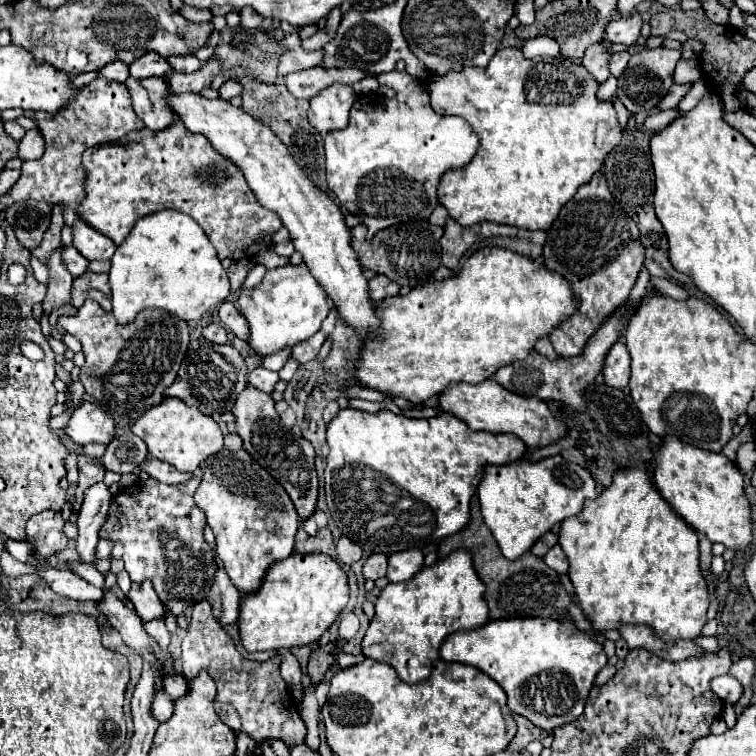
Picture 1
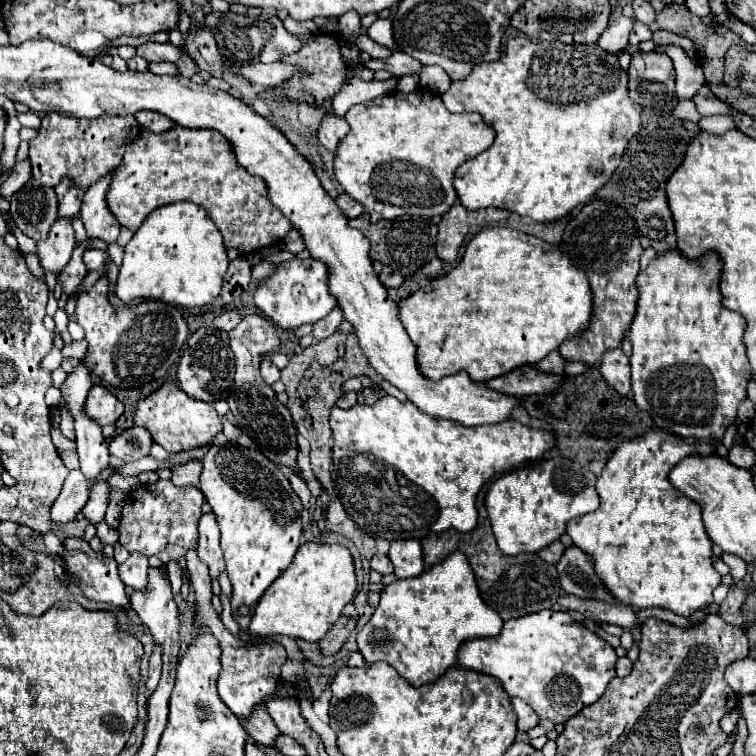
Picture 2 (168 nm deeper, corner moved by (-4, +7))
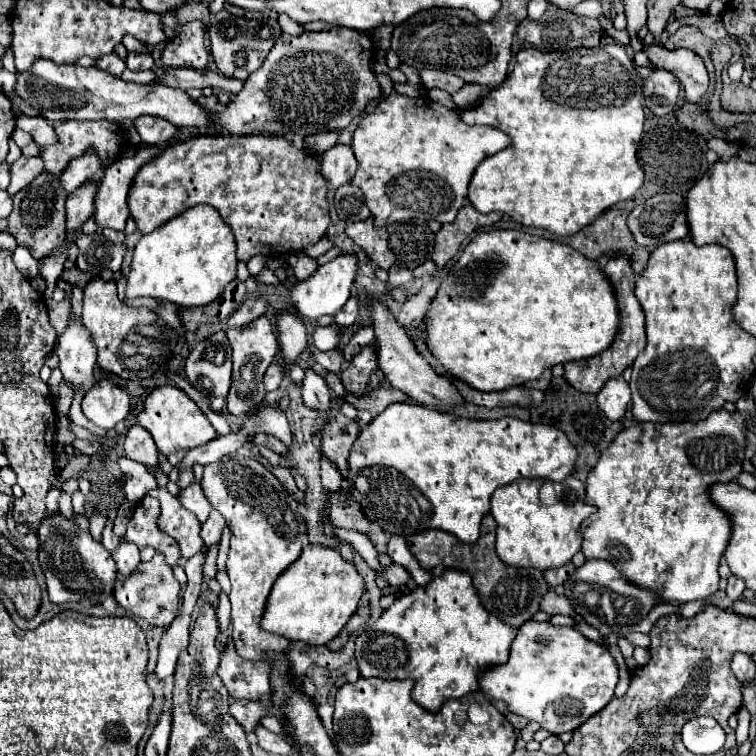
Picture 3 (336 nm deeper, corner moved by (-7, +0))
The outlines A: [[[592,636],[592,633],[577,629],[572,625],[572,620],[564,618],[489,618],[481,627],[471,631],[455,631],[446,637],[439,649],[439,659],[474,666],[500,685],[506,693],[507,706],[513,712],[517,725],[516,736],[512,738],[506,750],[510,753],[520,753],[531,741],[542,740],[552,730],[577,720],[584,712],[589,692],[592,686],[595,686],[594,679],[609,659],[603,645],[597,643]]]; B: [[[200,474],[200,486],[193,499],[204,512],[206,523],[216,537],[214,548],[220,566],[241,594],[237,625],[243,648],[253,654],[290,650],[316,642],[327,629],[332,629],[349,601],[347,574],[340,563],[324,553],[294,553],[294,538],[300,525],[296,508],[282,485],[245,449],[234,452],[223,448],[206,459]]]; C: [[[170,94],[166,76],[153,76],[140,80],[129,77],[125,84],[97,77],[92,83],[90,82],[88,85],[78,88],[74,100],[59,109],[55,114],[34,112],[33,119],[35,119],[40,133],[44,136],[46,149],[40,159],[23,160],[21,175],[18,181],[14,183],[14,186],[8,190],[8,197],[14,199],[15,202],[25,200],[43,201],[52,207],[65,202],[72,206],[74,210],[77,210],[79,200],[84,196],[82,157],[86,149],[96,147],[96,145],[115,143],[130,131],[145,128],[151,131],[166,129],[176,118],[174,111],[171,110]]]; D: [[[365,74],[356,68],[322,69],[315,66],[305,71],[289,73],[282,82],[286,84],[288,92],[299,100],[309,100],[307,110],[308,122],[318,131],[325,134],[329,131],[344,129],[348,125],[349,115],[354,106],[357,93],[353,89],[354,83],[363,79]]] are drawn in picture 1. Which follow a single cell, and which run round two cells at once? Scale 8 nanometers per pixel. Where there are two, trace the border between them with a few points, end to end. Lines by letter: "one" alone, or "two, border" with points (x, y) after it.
A: two, border (513, 714), (517, 713), (525, 716), (538, 727), (550, 732)
B: two, border (293, 553), (279, 560), (274, 560), (261, 578), (259, 587), (241, 596)
C: two, border (125, 84), (132, 108), (145, 127)
D: two, border (352, 86), (333, 82), (308, 99)

